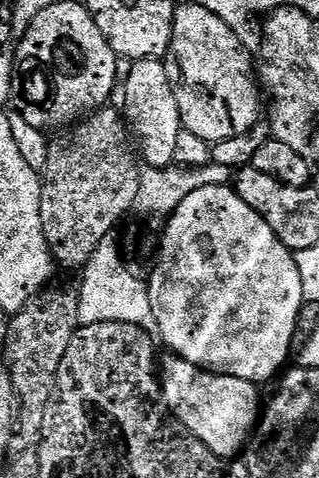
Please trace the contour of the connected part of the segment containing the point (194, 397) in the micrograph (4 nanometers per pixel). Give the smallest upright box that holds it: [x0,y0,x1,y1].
[159,356,259,459]

